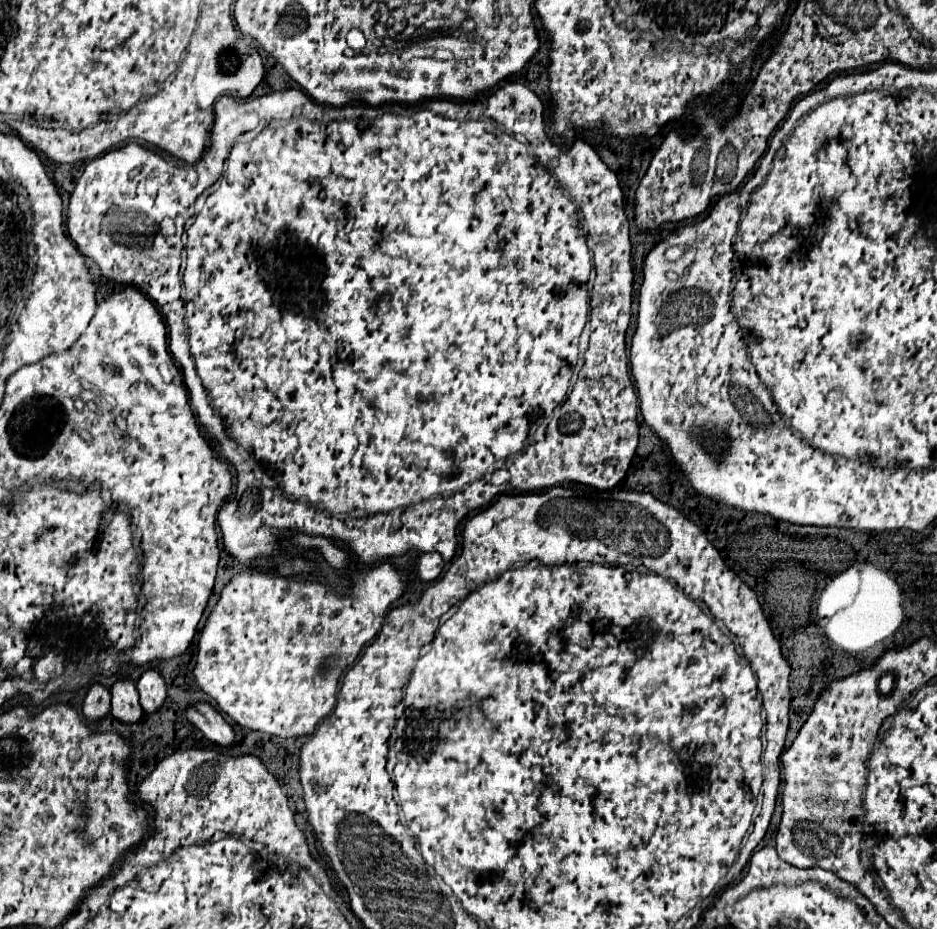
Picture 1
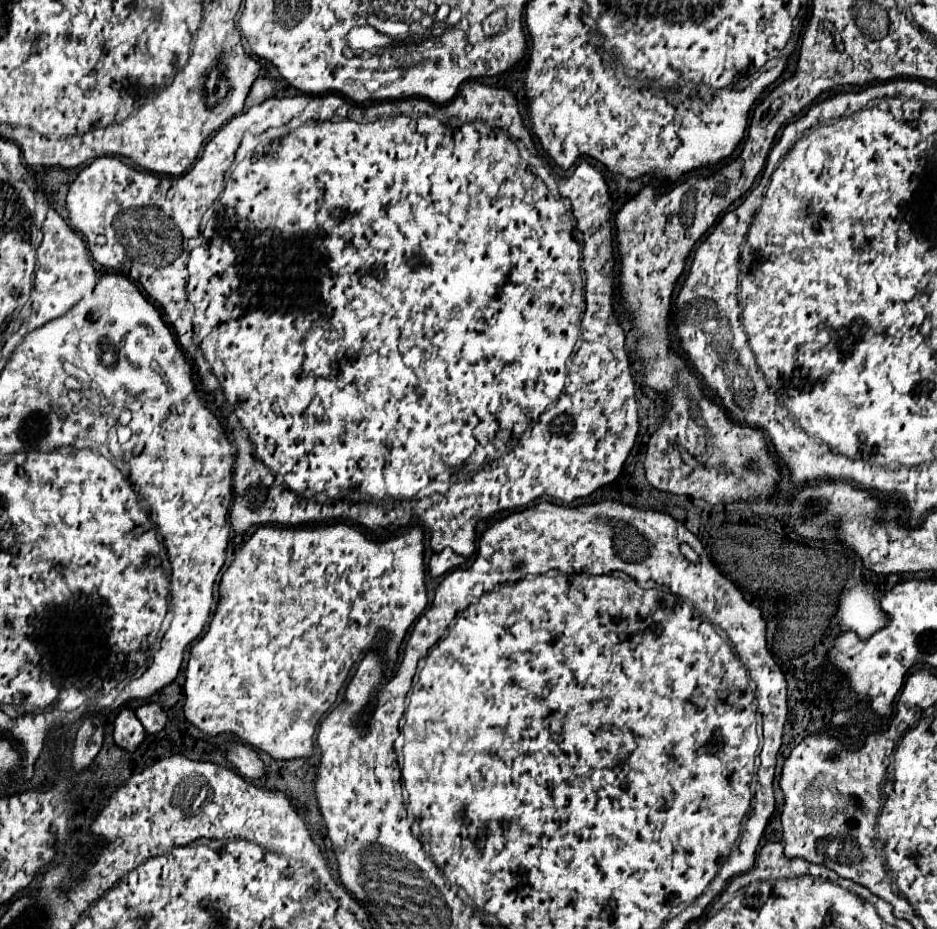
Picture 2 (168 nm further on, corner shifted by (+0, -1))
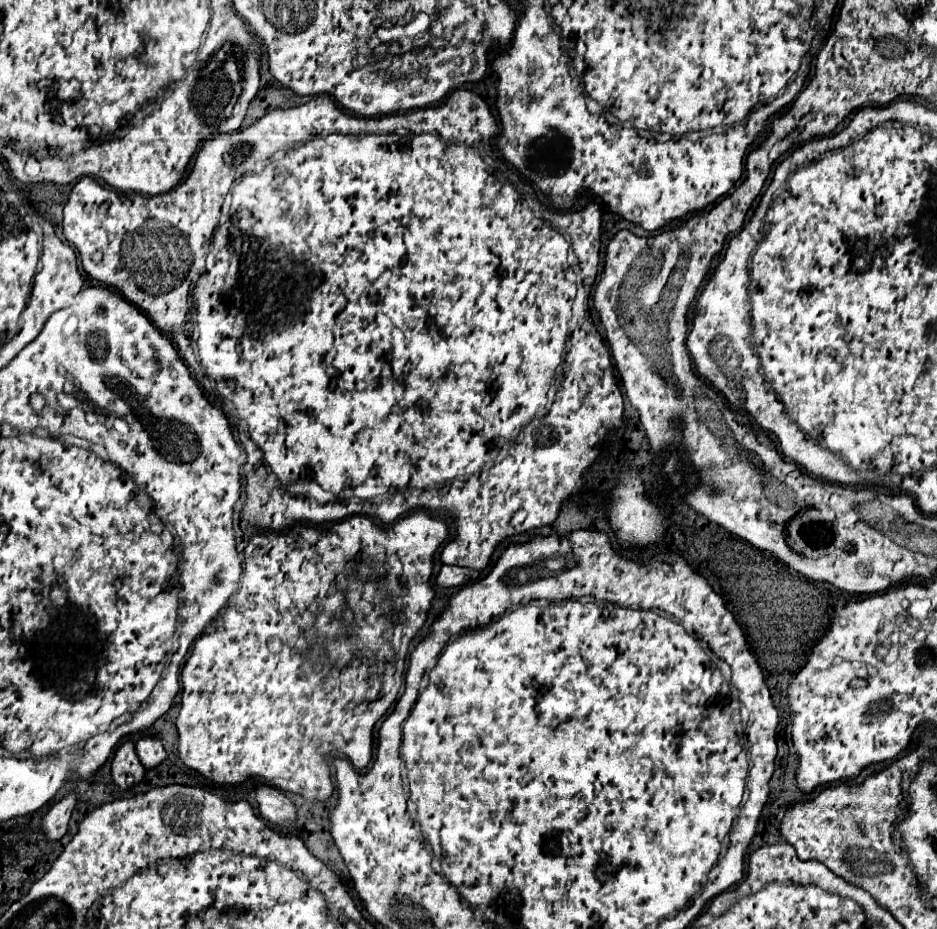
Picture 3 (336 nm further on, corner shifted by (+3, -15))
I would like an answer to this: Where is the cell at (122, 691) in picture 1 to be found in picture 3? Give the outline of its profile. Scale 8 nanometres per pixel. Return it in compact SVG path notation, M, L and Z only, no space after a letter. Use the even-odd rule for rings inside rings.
M124 742L112 760L112 780L120 790L128 790L136 784L140 784L140 780L144 778L144 766L140 764L136 752L134 752L134 744L132 742Z

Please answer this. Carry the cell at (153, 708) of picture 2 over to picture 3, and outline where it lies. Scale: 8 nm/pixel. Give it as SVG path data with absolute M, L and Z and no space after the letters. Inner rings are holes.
M142 738L136 744L136 754L146 770L152 770L166 760L166 752L164 752L162 742L158 738Z

